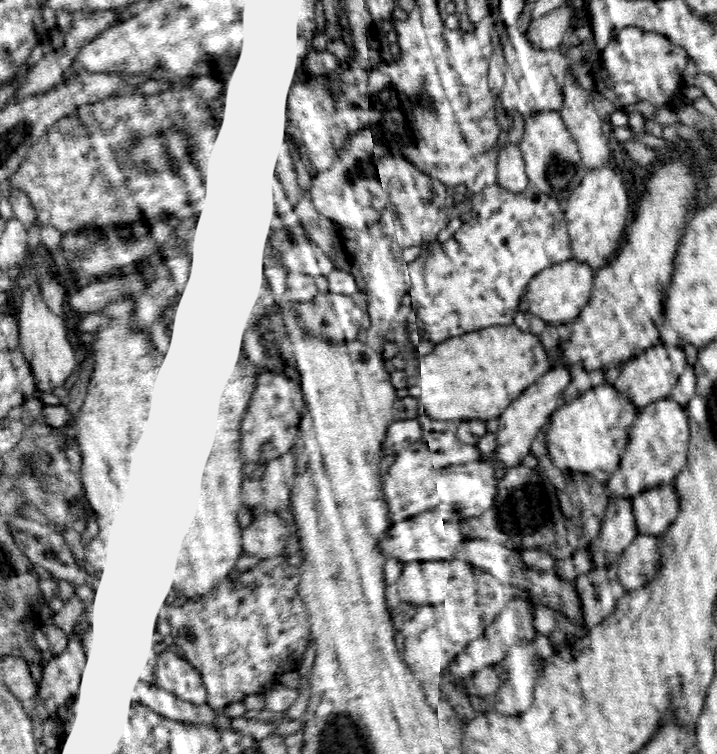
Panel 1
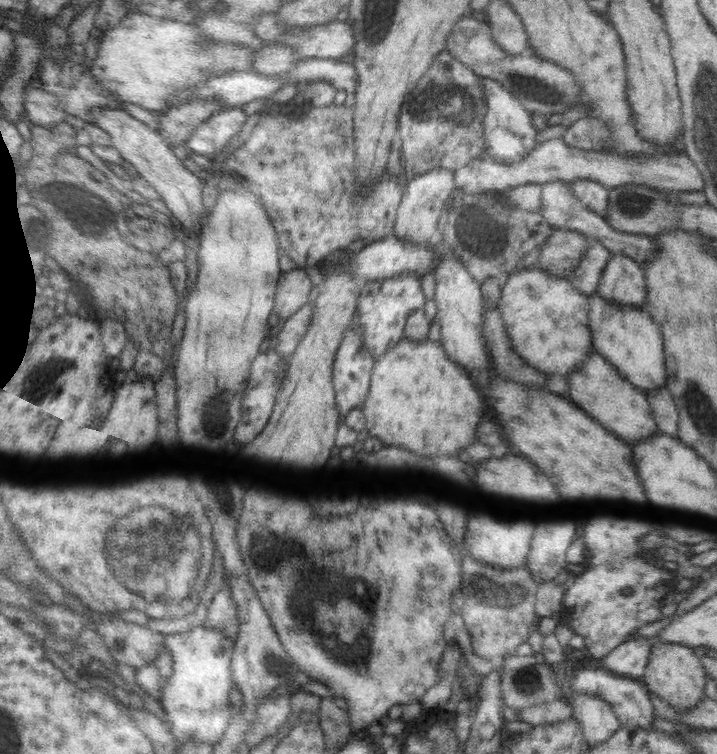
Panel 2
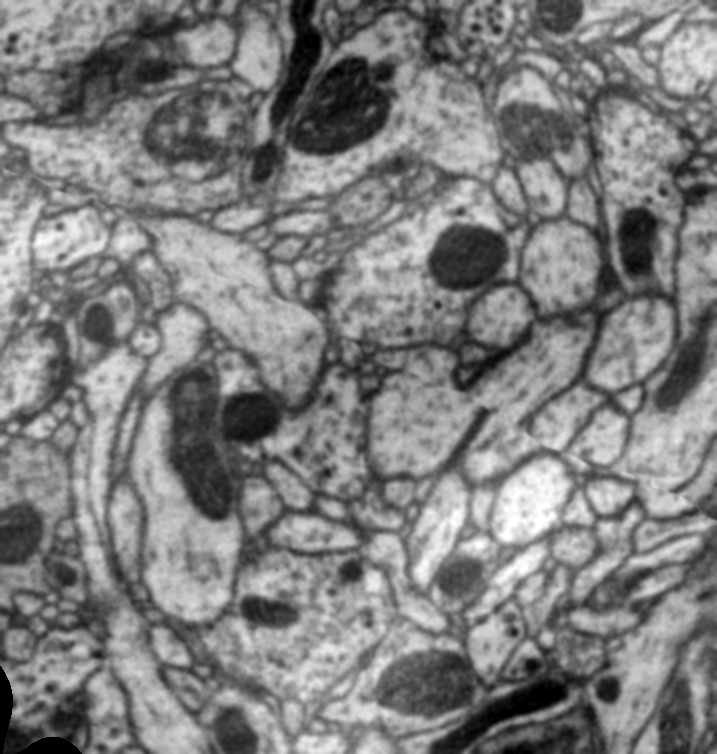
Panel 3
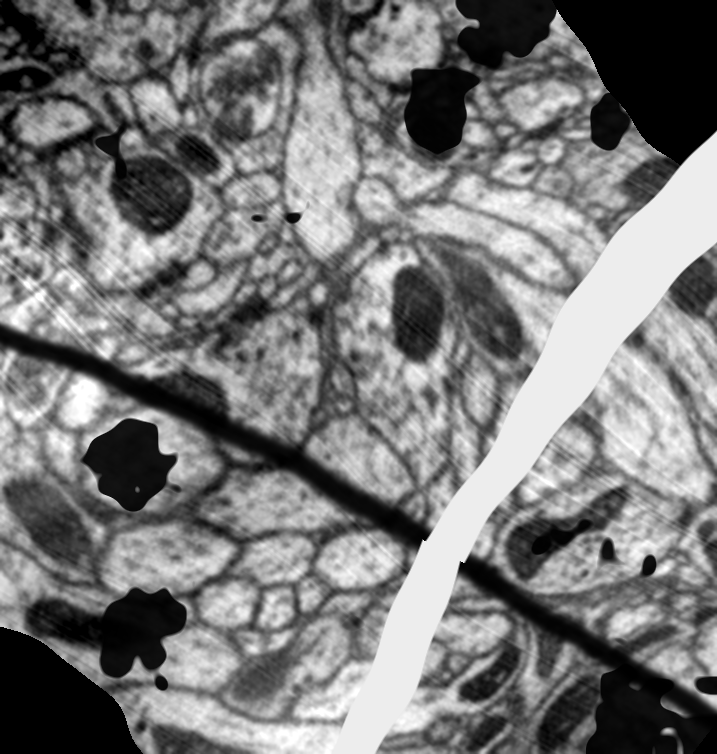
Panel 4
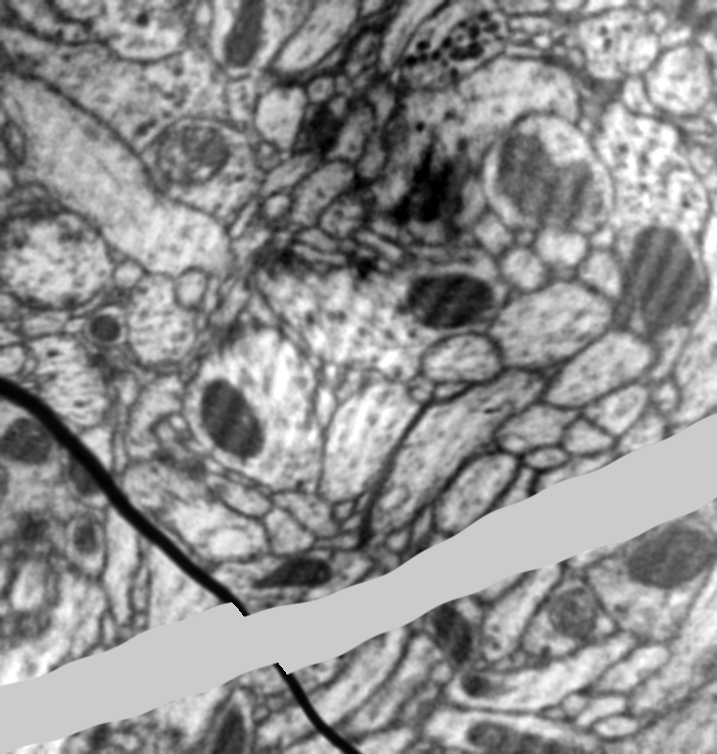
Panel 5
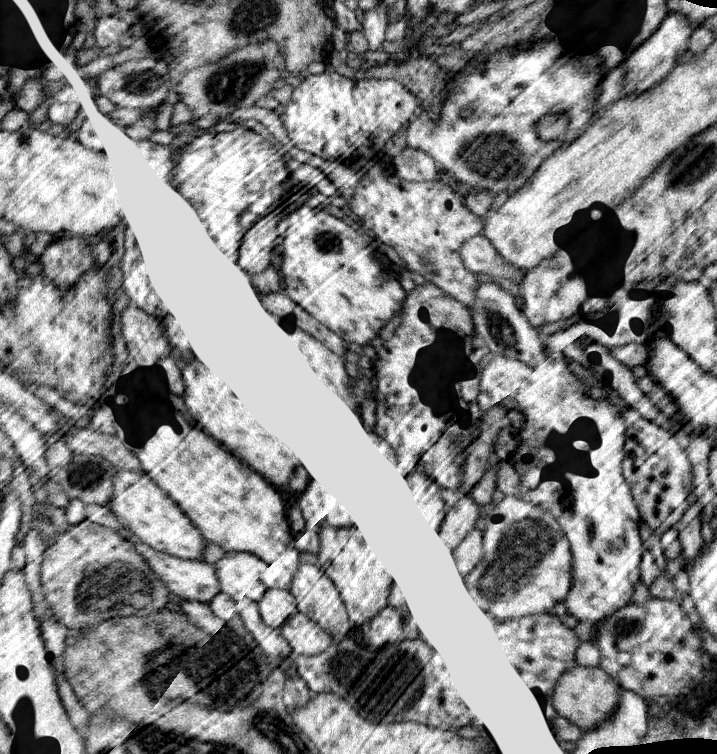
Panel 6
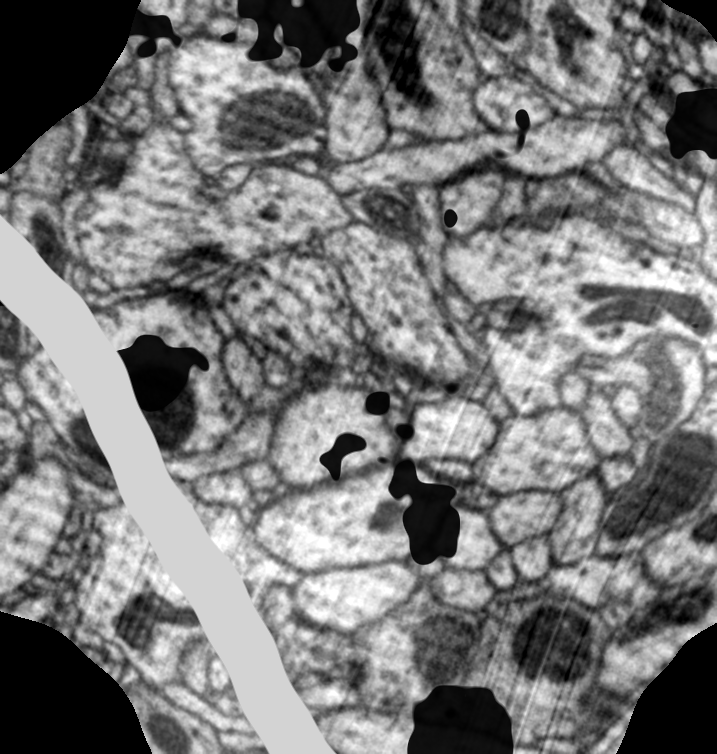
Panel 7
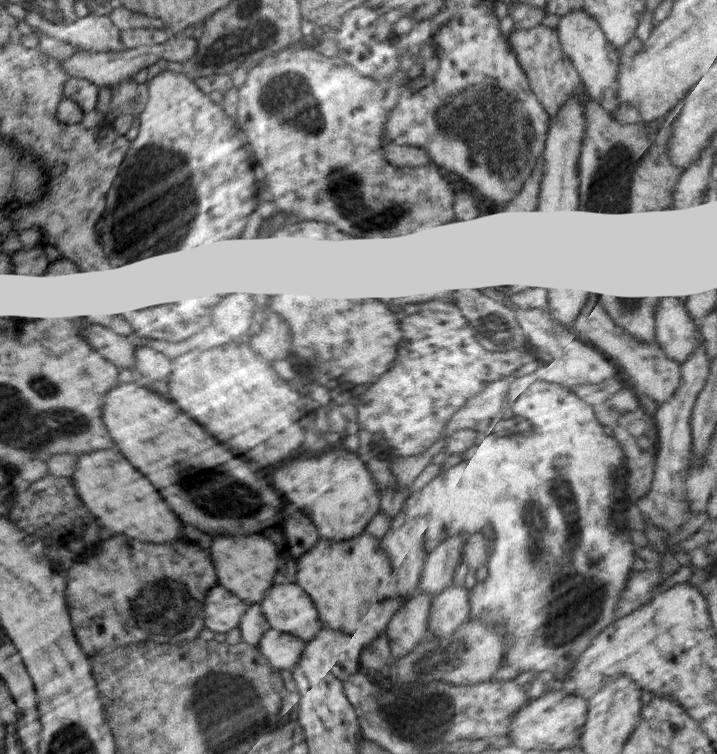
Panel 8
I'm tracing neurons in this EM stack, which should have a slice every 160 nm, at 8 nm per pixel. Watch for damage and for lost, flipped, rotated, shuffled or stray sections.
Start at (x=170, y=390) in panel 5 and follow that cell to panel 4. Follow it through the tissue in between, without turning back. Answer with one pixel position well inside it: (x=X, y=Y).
(x=372, y=199)

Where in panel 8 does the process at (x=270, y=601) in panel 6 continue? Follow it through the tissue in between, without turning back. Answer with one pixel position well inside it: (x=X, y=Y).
(x=283, y=651)

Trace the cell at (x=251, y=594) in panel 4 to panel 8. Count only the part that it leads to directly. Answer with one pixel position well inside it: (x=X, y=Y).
(x=327, y=657)

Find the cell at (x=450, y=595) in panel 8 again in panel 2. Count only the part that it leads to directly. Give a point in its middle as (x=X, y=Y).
(x=501, y=527)

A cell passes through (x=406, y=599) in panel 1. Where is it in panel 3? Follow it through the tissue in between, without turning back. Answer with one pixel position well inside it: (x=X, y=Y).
(x=388, y=551)

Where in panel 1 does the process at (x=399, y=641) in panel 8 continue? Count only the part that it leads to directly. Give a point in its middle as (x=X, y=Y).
(x=512, y=171)

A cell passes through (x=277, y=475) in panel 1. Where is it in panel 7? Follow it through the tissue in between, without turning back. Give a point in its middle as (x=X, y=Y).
(x=230, y=489)

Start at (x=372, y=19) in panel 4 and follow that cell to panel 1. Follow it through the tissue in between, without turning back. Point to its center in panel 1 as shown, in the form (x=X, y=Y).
(x=13, y=246)

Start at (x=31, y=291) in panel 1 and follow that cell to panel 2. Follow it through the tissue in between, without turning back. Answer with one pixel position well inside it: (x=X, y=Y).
(x=128, y=431)

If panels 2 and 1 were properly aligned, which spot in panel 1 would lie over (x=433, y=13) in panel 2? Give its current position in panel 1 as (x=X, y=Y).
(x=417, y=752)

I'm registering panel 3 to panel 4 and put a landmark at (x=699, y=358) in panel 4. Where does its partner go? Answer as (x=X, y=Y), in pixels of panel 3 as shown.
(x=107, y=609)

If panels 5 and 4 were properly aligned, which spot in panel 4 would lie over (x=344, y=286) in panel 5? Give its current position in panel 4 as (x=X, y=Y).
(x=261, y=341)

